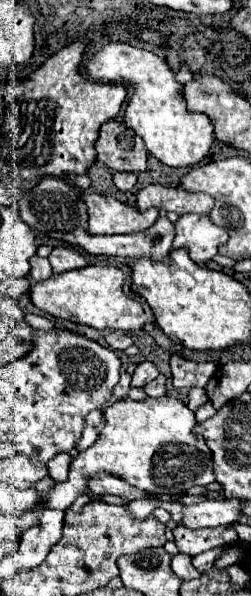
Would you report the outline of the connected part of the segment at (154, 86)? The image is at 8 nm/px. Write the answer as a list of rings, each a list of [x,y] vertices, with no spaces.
[[[110,41],[86,61],[84,71],[86,77],[96,83],[118,83],[128,89],[124,123],[144,139],[148,151],[156,159],[170,167],[188,167],[200,163],[208,155],[214,141],[212,123],[206,115],[186,109],[182,85],[164,59],[142,47]]]

